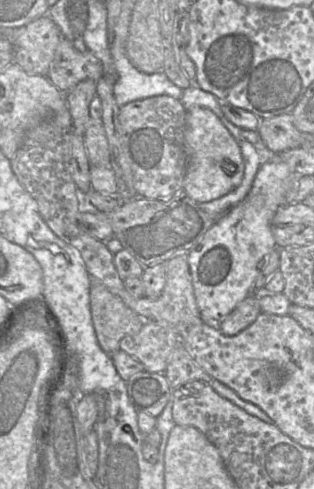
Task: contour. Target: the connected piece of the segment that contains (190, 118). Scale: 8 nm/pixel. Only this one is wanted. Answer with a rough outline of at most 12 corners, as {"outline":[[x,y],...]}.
{"outline":[[186,111],[183,191],[196,203],[237,188],[240,148],[218,116]]}

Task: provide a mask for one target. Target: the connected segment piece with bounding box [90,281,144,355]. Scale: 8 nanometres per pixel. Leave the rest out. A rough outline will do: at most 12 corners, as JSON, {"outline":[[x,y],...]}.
{"outline":[[100,282],[90,307],[98,343],[109,355],[144,324]]}

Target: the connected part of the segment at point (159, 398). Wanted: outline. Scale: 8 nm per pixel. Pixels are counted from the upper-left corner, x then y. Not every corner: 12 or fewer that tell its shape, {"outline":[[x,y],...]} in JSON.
{"outline":[[163,373],[133,375],[126,387],[136,411],[154,418],[173,392]]}

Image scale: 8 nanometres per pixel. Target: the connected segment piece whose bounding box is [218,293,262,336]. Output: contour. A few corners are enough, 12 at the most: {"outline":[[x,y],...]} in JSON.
{"outline":[[251,293],[218,325],[235,336],[261,314],[259,294]]}

